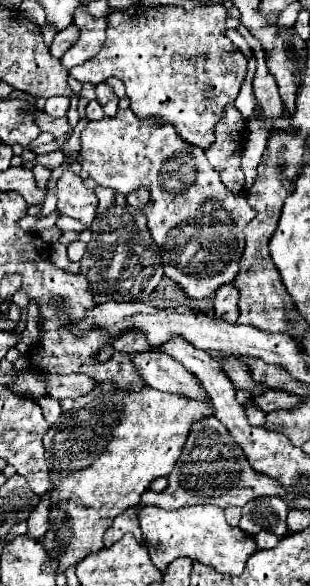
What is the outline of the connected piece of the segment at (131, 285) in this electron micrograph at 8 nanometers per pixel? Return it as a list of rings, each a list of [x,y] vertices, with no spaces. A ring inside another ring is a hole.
[[[96,187],[94,191],[100,201],[98,215],[90,225],[94,237],[80,261],[80,273],[90,279],[96,303],[142,301],[156,289],[164,275],[160,249],[148,231],[146,215],[130,207],[124,195],[114,195],[114,191],[106,191],[104,187]]]

